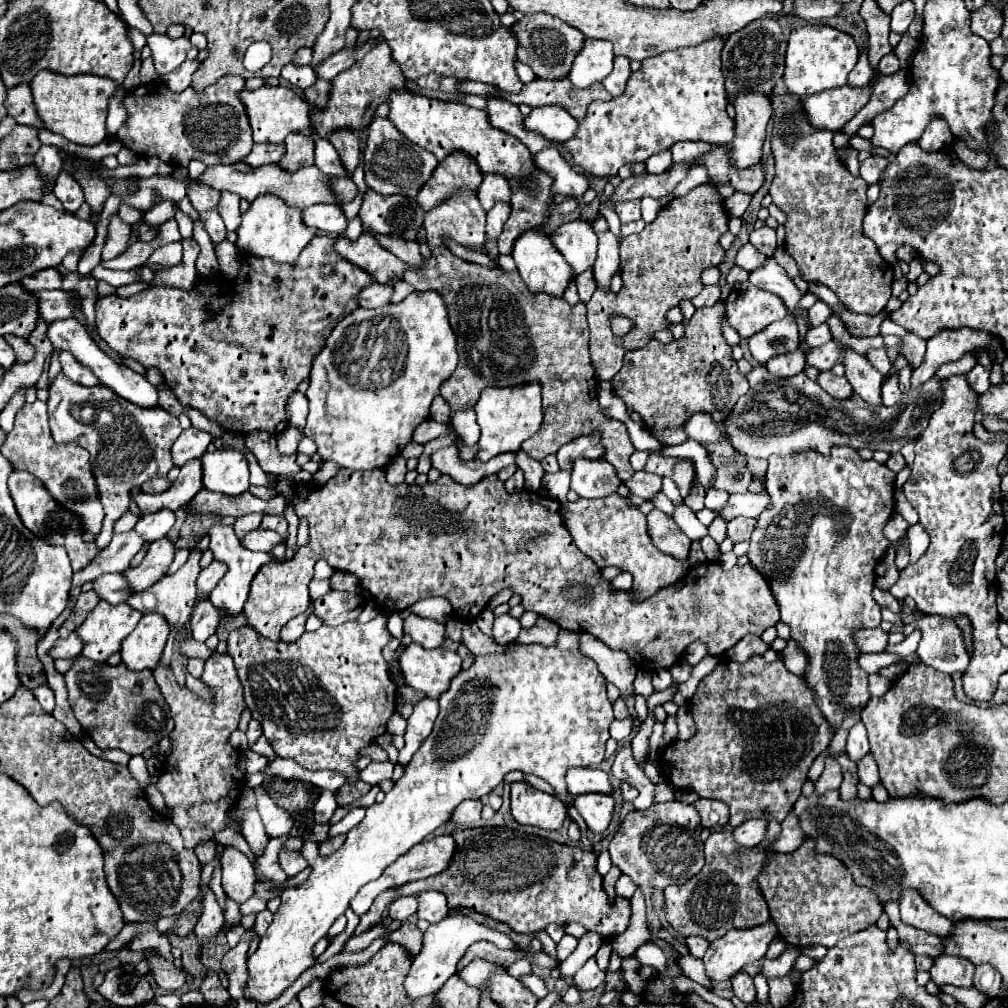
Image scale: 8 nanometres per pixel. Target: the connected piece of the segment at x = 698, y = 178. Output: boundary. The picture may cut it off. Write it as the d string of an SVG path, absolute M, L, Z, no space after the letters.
M693 168L691 172L689 172L689 176L683 180L683 182L679 182L677 184L677 188L675 188L675 198L683 198L683 196L687 196L687 192L691 192L695 186L699 186L699 184L705 184L707 182L707 172L705 172L705 168Z

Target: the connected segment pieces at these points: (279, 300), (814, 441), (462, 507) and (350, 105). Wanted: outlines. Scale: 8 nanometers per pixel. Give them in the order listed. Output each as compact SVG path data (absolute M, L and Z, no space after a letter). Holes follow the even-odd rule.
M315 236L293 266L245 254L245 258L241 258L241 272L229 282L223 282L221 274L211 274L199 276L193 290L147 286L131 298L117 298L111 294L97 300L97 334L117 354L133 358L145 368L159 368L165 384L175 392L183 406L197 408L223 430L235 434L265 430L277 436L287 428L287 396L309 376L311 362L321 352L337 322L359 306L357 294L371 284L375 284L375 278L369 272L349 264L333 250L333 238ZM217 296L225 296L227 304L211 314L209 304Z
M757 366L747 380L751 380L749 392L737 400L723 422L713 420L709 412L697 412L683 424L687 438L697 440L703 446L727 442L745 458L769 458L771 454L791 454L807 448L827 452L831 444L851 444L857 450L869 446L871 450L899 452L927 428L931 412L939 408L941 384L939 378L931 378L923 388L905 392L901 412L901 406L871 408L869 404L863 404L859 396L851 396L851 400L845 402L831 400L831 396L827 396L817 382L809 380L805 372L793 378L777 378L771 376L765 366Z
M341 468L325 486L295 484L291 500L283 494L277 494L271 500L261 500L251 492L225 496L203 488L187 502L185 512L187 516L239 518L255 512L283 516L287 508L293 508L299 518L309 522L309 542L299 548L289 562L269 562L261 566L251 582L251 592L243 608L247 624L273 642L281 640L281 628L301 614L311 602L307 586L313 578L313 566L317 560L327 560L331 568L357 576L361 588L373 596L377 608L385 608L385 614L403 612L421 598L443 596L451 602L455 618L475 622L489 598L509 588L521 596L525 610L533 610L553 620L559 628L593 634L611 650L627 652L627 656L647 672L671 668L683 658L687 646L695 640L705 642L711 656L719 656L733 648L743 636L761 636L763 630L779 622L779 606L771 586L751 564L733 566L729 572L715 562L689 568L681 580L683 586L669 584L645 600L633 600L633 590L613 590L611 582L599 574L597 564L575 546L569 528L561 520L561 504L557 500L531 490L507 494L503 482L495 474L485 476L473 486L463 486L447 474L443 474L437 482L427 482L425 486L409 486L405 482L393 486L387 482L383 468L375 468L371 472L351 472Z
M381 40L363 60L355 62L349 70L339 72L331 80L331 92L327 94L325 108L323 110L311 108L309 118L313 122L313 128L317 130L317 134L321 138L325 138L331 130L339 130L339 128L355 128L357 130L361 126L367 126L373 118L375 108L381 102L387 102L387 94L395 88L397 90L405 88L405 80L403 80L399 66L391 58L391 48Z

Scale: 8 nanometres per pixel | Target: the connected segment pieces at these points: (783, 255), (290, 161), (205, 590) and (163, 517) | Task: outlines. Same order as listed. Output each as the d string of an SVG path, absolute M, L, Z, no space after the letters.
M783 244L775 248L775 254L773 254L773 256L775 256L775 262L779 262L779 264L789 272L789 276L791 276L791 278L795 278L795 276L799 274L795 260L787 254L787 250L785 250L785 246L783 246Z
M291 134L285 140L285 154L277 162L277 166L285 168L287 172L297 172L299 168L313 164L313 156L315 156L313 152L315 152L313 140L307 140L305 136L299 134Z
M213 560L207 568L203 568L199 572L199 578L195 582L197 584L197 592L207 598L211 594L211 588L215 588L215 584L219 582L219 578L223 578L223 564Z
M159 510L155 514L139 518L139 522L135 524L135 530L143 540L155 542L155 540L167 536L173 522L175 522L175 514L171 510Z

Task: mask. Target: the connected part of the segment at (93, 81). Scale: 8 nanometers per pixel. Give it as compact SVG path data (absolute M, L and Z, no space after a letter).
M41 70L31 82L29 82L33 104L37 108L37 114L43 122L43 128L65 136L67 140L83 146L95 146L105 136L105 118L109 100L123 90L121 84L93 74L79 74L79 76L63 76L51 70Z

